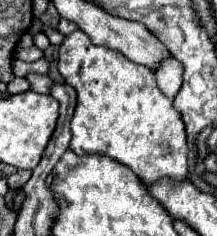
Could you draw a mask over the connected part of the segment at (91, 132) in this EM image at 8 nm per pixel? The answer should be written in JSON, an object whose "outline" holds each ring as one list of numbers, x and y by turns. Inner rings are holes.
{"outline":[[74,30,64,36,58,54,58,72,64,82,76,90,78,102,72,118,72,142,70,148,74,154,102,154,120,164,128,166,138,178,146,182,154,182,160,178,170,178,174,182,182,182,188,176,188,146,186,132,180,114,176,112,172,98,164,96,156,84,154,72,146,66,138,66,116,50,108,50,106,46,96,46,82,30]]}

